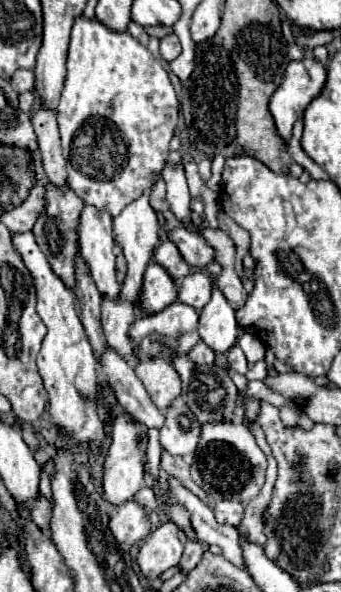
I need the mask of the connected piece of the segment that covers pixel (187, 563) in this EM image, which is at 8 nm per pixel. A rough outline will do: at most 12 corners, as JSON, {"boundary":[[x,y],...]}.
{"boundary":[[187,541],[179,571],[187,575],[199,563],[209,545]]}

